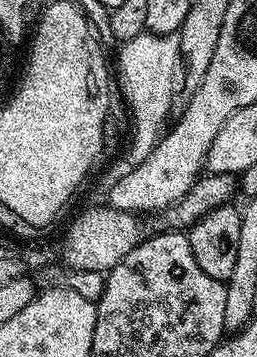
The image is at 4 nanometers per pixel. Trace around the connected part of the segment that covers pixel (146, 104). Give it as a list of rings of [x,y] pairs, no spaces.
[[[144,31],[136,38],[125,41],[119,48],[122,49],[118,52],[116,84],[117,87],[118,84],[122,87],[122,96],[130,107],[131,118],[134,119],[134,137],[131,138],[130,149],[126,152],[127,165],[133,166],[144,162],[144,158],[152,154],[152,150],[167,131],[174,95],[178,88],[180,92],[184,84],[184,69],[177,35],[157,36],[154,32]]]

